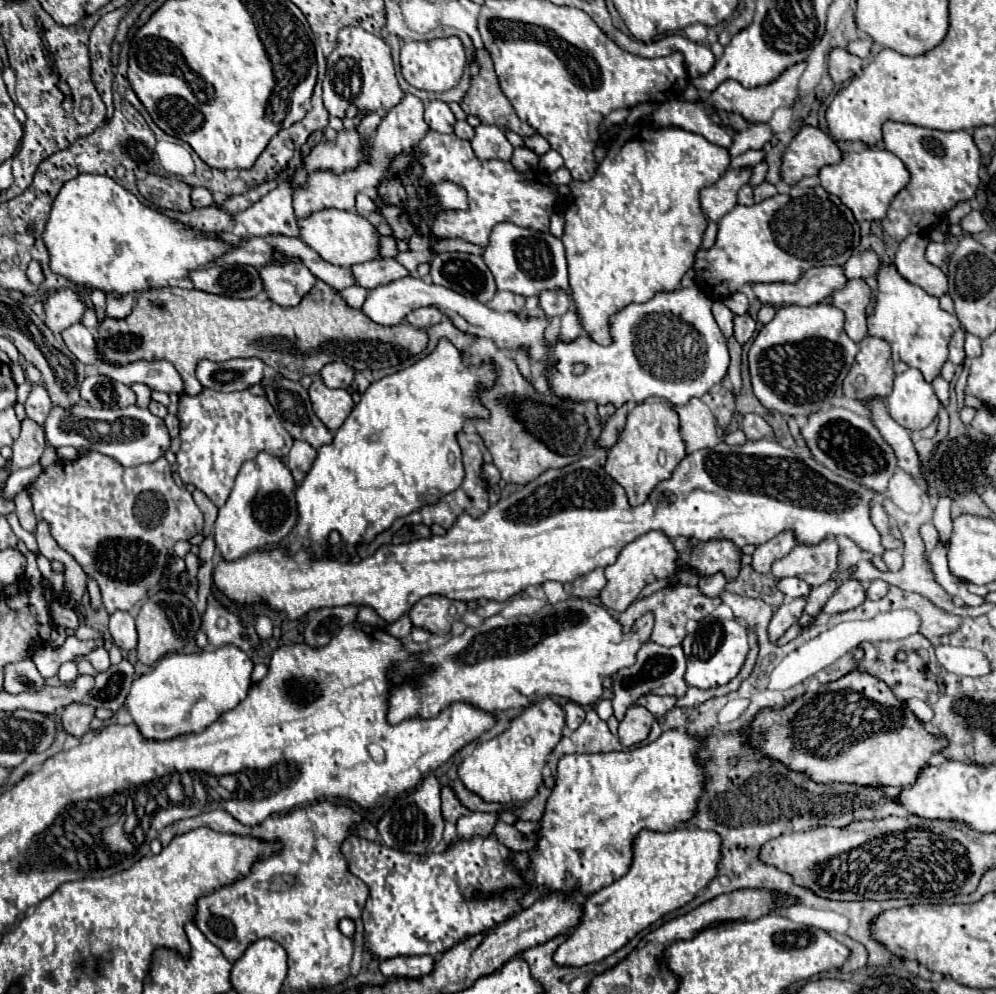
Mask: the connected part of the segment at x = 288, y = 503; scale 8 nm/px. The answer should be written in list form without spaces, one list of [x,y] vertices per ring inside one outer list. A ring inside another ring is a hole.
[[[260,452],[256,460],[242,464],[228,502],[220,508],[214,522],[214,540],[224,560],[238,560],[248,554],[248,550],[278,544],[290,536],[300,518],[294,486],[296,482],[284,460],[268,452]]]

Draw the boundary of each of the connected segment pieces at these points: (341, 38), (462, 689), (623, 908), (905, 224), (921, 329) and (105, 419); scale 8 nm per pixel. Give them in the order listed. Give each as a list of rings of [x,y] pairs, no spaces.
[[[354,26],[342,28],[338,34],[338,44],[326,62],[328,70],[324,78],[324,106],[330,116],[346,118],[348,106],[356,106],[360,112],[390,110],[404,96],[396,80],[396,68],[390,54],[390,46],[376,34]]]
[[[568,598],[568,600],[558,602],[558,604],[546,604],[546,608],[542,608],[540,612],[536,612],[536,614],[532,614],[532,616],[516,616],[516,618],[510,618],[510,620],[508,620],[508,618],[502,618],[500,614],[490,616],[490,618],[486,618],[480,626],[476,626],[476,628],[466,628],[462,634],[450,636],[450,640],[448,640],[446,644],[442,644],[442,646],[436,646],[436,648],[428,646],[428,648],[420,650],[420,652],[416,654],[418,662],[422,664],[422,672],[420,672],[420,674],[406,676],[406,678],[404,678],[402,682],[398,682],[398,684],[396,684],[392,678],[388,678],[388,712],[386,712],[386,720],[388,720],[388,724],[400,724],[402,720],[416,718],[416,716],[418,716],[418,718],[436,718],[444,708],[448,708],[448,706],[454,704],[454,702],[466,702],[466,704],[470,704],[470,706],[474,706],[474,708],[478,708],[478,710],[484,710],[484,712],[488,712],[488,714],[498,712],[498,710],[510,710],[510,708],[526,708],[526,706],[530,706],[532,702],[536,702],[536,700],[540,700],[540,698],[544,698],[544,696],[562,696],[562,698],[568,698],[568,700],[572,700],[572,702],[576,702],[576,704],[592,706],[592,704],[602,696],[602,680],[604,680],[606,676],[612,676],[612,674],[620,672],[622,668],[628,668],[628,666],[634,664],[634,656],[636,656],[638,648],[650,638],[652,624],[654,624],[652,616],[650,616],[650,614],[644,614],[644,616],[632,626],[630,632],[622,634],[622,626],[620,626],[604,608],[600,608],[600,606],[596,606],[594,602],[588,602],[588,600],[584,600],[584,598]]]
[[[678,828],[672,832],[642,830],[632,842],[632,864],[628,872],[610,886],[590,894],[582,904],[578,926],[554,952],[558,966],[586,966],[600,962],[620,950],[638,932],[664,914],[688,904],[714,878],[720,860],[720,836],[700,828]]]
[[[886,122],[882,126],[882,140],[884,148],[896,154],[910,172],[910,182],[894,196],[882,220],[882,228],[896,242],[908,234],[926,234],[956,202],[974,200],[974,192],[980,184],[980,152],[966,130],[942,132],[914,124]]]
[[[882,264],[876,280],[878,288],[886,288],[886,292],[878,292],[876,296],[874,312],[868,316],[868,334],[886,340],[892,346],[894,360],[898,356],[898,360],[906,362],[912,368],[918,368],[924,374],[926,382],[932,382],[940,374],[948,358],[948,342],[960,328],[958,318],[944,312],[938,304],[938,298],[904,280],[896,272],[894,264]]]
[[[86,402],[74,406],[74,408],[52,408],[46,422],[44,422],[46,442],[52,448],[60,446],[84,446],[88,450],[102,452],[106,456],[112,456],[122,466],[140,466],[140,464],[152,464],[160,456],[170,450],[170,434],[164,426],[164,420],[150,414],[148,408],[128,406],[120,410],[96,410],[90,408]]]

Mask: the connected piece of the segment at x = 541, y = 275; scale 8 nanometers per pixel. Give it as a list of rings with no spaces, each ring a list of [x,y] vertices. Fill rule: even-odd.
[[[512,222],[496,224],[482,258],[494,274],[498,290],[506,290],[520,296],[536,296],[544,290],[564,290],[568,296],[572,296],[566,272],[564,244],[550,232],[536,232],[530,228],[516,226]]]

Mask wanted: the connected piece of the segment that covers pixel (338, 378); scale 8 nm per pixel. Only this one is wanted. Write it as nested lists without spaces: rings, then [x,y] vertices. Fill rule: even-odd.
[[[330,362],[320,370],[320,376],[328,388],[350,388],[356,370],[344,362]]]

